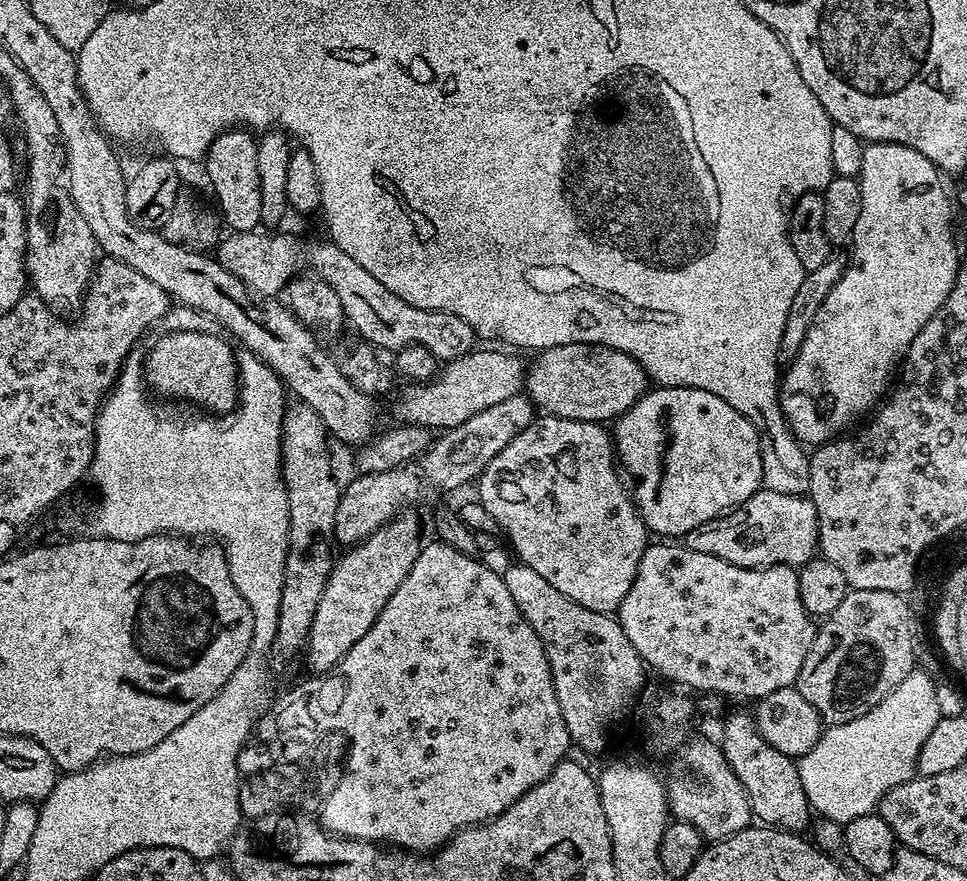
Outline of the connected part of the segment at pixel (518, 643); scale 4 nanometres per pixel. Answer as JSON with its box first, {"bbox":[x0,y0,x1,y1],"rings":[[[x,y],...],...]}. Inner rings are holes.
{"bbox":[300,542,572,854],"rings":[[[431,542],[431,543],[432,543],[432,544],[428,544],[428,543],[425,543],[425,544],[424,544],[424,545],[423,545],[423,547],[421,547],[421,550],[420,550],[420,553],[419,553],[419,554],[418,554],[418,556],[417,556],[417,560],[416,560],[416,561],[415,561],[415,562],[414,562],[414,564],[413,564],[413,568],[412,568],[412,569],[411,569],[411,570],[409,570],[409,573],[408,573],[408,574],[406,574],[406,578],[405,578],[405,580],[404,580],[404,581],[403,581],[403,582],[402,582],[402,584],[401,584],[401,585],[400,585],[400,586],[398,586],[398,588],[397,588],[397,589],[396,589],[396,590],[394,590],[394,594],[393,594],[393,595],[392,595],[392,596],[391,596],[391,597],[390,597],[390,598],[389,598],[389,600],[388,600],[388,601],[387,601],[387,602],[386,602],[386,604],[385,604],[385,606],[384,606],[384,609],[382,609],[382,611],[381,611],[381,613],[380,613],[380,614],[378,614],[378,616],[377,616],[377,620],[376,620],[376,621],[375,621],[375,622],[374,622],[374,623],[373,623],[373,625],[372,625],[372,626],[370,626],[370,628],[369,628],[369,630],[367,630],[367,631],[366,631],[366,634],[363,634],[363,635],[362,635],[362,638],[359,638],[359,640],[358,640],[358,642],[356,642],[356,643],[354,643],[354,646],[351,646],[351,647],[350,647],[350,650],[349,650],[349,652],[348,652],[348,653],[347,653],[347,654],[346,654],[346,655],[345,655],[345,656],[344,656],[344,657],[343,657],[343,658],[342,658],[342,659],[341,659],[341,660],[340,660],[340,661],[338,661],[338,663],[337,663],[337,664],[336,664],[336,667],[335,667],[335,668],[333,668],[333,669],[332,669],[332,670],[331,670],[331,671],[329,671],[329,672],[326,672],[326,673],[323,673],[323,675],[321,675],[321,676],[320,676],[320,677],[319,677],[319,678],[314,678],[314,679],[318,679],[318,680],[313,680],[313,679],[312,679],[312,678],[308,678],[308,679],[305,679],[305,680],[304,680],[304,682],[305,682],[305,684],[306,684],[306,686],[305,686],[305,688],[301,688],[301,686],[300,686],[300,692],[305,692],[305,693],[306,693],[306,695],[307,695],[307,696],[308,696],[308,697],[309,697],[309,698],[310,698],[310,706],[311,706],[311,707],[312,707],[312,713],[314,713],[314,715],[316,715],[316,720],[320,720],[320,724],[321,724],[321,725],[329,725],[329,726],[330,726],[330,728],[331,728],[331,730],[332,730],[332,732],[333,732],[333,733],[334,733],[334,734],[341,734],[341,735],[342,735],[342,736],[343,736],[343,737],[344,737],[344,738],[345,738],[345,739],[346,739],[346,759],[345,759],[345,760],[344,760],[344,761],[343,761],[343,764],[342,764],[342,770],[343,770],[343,768],[344,768],[344,773],[342,773],[342,774],[341,774],[341,776],[340,776],[340,780],[339,780],[339,776],[338,776],[338,779],[337,779],[337,780],[336,780],[336,781],[335,781],[335,783],[333,783],[333,785],[332,785],[332,790],[331,790],[331,792],[329,792],[329,793],[328,793],[328,795],[327,795],[327,797],[326,797],[326,799],[325,799],[325,800],[324,800],[324,801],[323,801],[323,804],[324,804],[324,803],[325,803],[325,804],[324,804],[324,809],[322,809],[322,810],[321,810],[321,812],[320,812],[320,813],[318,813],[318,819],[319,819],[319,821],[320,821],[320,823],[321,823],[321,825],[323,825],[323,827],[324,827],[324,828],[325,828],[325,829],[327,829],[327,831],[329,831],[329,832],[331,832],[331,833],[332,833],[332,835],[333,835],[333,836],[338,836],[338,837],[341,837],[341,838],[347,838],[347,839],[350,839],[350,840],[371,840],[371,841],[372,841],[372,843],[373,843],[373,844],[379,844],[379,845],[381,845],[381,846],[395,846],[395,847],[397,847],[397,848],[399,848],[399,849],[401,849],[401,850],[407,850],[407,851],[410,851],[410,852],[414,852],[414,853],[417,853],[417,854],[431,854],[431,853],[433,853],[433,852],[435,852],[435,851],[436,851],[436,849],[438,849],[438,848],[440,848],[440,847],[441,847],[441,846],[442,846],[442,845],[443,845],[443,844],[444,844],[444,843],[445,843],[445,842],[446,842],[446,841],[448,841],[448,840],[449,840],[449,839],[450,839],[450,838],[451,838],[451,836],[452,836],[452,835],[454,835],[454,834],[455,834],[455,833],[456,833],[456,831],[458,831],[458,830],[459,830],[459,829],[461,829],[461,828],[470,828],[470,827],[472,827],[472,825],[474,825],[474,824],[483,824],[483,823],[484,823],[484,821],[485,821],[485,820],[492,820],[492,819],[494,819],[494,817],[495,817],[495,816],[500,816],[500,815],[501,815],[501,814],[503,814],[503,813],[504,813],[504,811],[506,811],[506,809],[507,809],[507,808],[508,808],[508,807],[510,807],[510,805],[512,805],[512,804],[513,804],[513,803],[514,803],[514,802],[518,802],[518,798],[522,798],[522,794],[526,794],[526,790],[530,790],[530,789],[531,789],[531,788],[533,788],[533,787],[534,787],[534,786],[538,786],[538,782],[542,782],[542,781],[543,781],[543,780],[545,780],[545,778],[547,778],[547,776],[548,776],[548,775],[550,775],[550,773],[552,773],[552,771],[553,771],[553,770],[554,770],[554,766],[558,766],[558,765],[559,765],[559,764],[560,764],[560,762],[561,762],[561,760],[563,760],[563,759],[565,759],[565,757],[567,757],[567,756],[568,756],[568,755],[569,755],[569,752],[568,752],[568,748],[569,748],[569,749],[570,749],[570,745],[571,745],[571,744],[572,744],[572,739],[571,739],[571,738],[570,738],[570,734],[569,734],[569,733],[568,733],[568,731],[567,731],[567,730],[566,730],[566,722],[562,722],[562,710],[561,710],[561,709],[560,709],[560,707],[559,707],[559,706],[558,706],[558,696],[557,696],[557,695],[556,695],[556,694],[554,694],[554,682],[553,682],[553,681],[552,681],[552,670],[553,670],[553,665],[552,665],[552,664],[551,664],[551,663],[550,663],[550,657],[549,657],[549,654],[548,654],[548,651],[547,651],[547,650],[545,650],[545,648],[544,648],[544,644],[543,644],[543,642],[541,642],[541,641],[540,641],[540,636],[539,636],[539,634],[537,634],[537,632],[535,632],[535,630],[534,630],[534,629],[532,629],[532,627],[531,627],[531,626],[530,626],[530,622],[526,622],[526,618],[522,618],[522,614],[521,614],[521,613],[520,613],[520,611],[519,611],[519,610],[518,610],[518,606],[514,606],[514,598],[510,598],[510,590],[506,590],[506,582],[505,582],[505,581],[504,581],[504,577],[503,577],[503,575],[501,575],[501,573],[500,573],[500,572],[499,572],[499,571],[497,571],[497,572],[495,572],[495,570],[494,570],[494,569],[492,569],[492,568],[487,568],[487,566],[486,566],[486,565],[484,565],[484,564],[483,564],[483,562],[482,562],[482,561],[484,561],[484,560],[483,560],[483,559],[480,559],[480,558],[477,558],[477,557],[476,557],[476,556],[467,556],[467,555],[466,555],[466,554],[462,554],[462,553],[461,553],[461,552],[459,552],[459,551],[458,551],[458,550],[456,550],[456,549],[455,549],[455,548],[454,548],[454,546],[450,546],[450,545],[449,545],[449,544],[441,544],[441,543],[439,543],[439,542]]]}

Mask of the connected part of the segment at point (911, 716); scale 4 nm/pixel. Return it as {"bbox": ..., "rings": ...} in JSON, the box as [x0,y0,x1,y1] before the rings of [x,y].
{"bbox":[796,670,941,825],"rings":[[[914,670],[910,674],[906,674],[906,678],[902,678],[902,682],[898,682],[898,686],[894,686],[894,690],[890,694],[886,694],[886,698],[882,698],[882,702],[878,702],[878,706],[874,706],[874,710],[862,714],[862,718],[858,718],[854,722],[846,722],[845,724],[834,724],[825,727],[823,731],[821,731],[818,742],[805,756],[799,757],[796,765],[798,774],[802,778],[802,790],[806,790],[809,809],[811,809],[817,817],[833,820],[834,822],[845,825],[849,824],[854,818],[873,815],[880,807],[880,799],[883,798],[889,790],[902,782],[913,779],[914,773],[916,772],[916,755],[922,750],[926,738],[934,730],[934,726],[940,721],[941,717],[937,699],[935,698],[936,685],[937,681],[933,679],[931,675],[928,675],[924,671]]]}

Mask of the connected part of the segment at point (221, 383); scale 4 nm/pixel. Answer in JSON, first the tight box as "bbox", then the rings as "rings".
{"bbox":[142,330,238,414],"rings":[[[209,330],[199,332],[168,332],[153,346],[142,360],[142,376],[147,387],[153,393],[161,392],[164,396],[173,396],[176,400],[189,400],[192,404],[201,404],[208,414],[231,412],[238,403],[238,356],[223,340],[223,335],[215,336]]]}

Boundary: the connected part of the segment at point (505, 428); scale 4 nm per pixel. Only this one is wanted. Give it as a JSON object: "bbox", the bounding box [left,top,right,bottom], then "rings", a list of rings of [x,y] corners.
{"bbox":[423,395,534,492],"rings":[[[527,395],[506,398],[506,402],[497,402],[474,414],[474,418],[466,418],[462,426],[454,426],[443,433],[441,438],[433,439],[432,447],[423,457],[424,484],[436,492],[452,492],[463,484],[475,481],[484,472],[495,456],[504,450],[512,439],[532,424],[534,405]]]}

